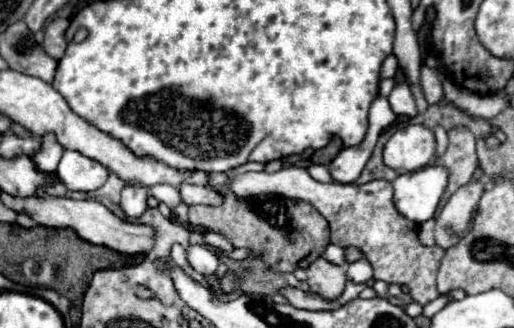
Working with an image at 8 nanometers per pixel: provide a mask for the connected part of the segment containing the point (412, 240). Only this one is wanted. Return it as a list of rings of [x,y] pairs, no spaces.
[[[283,167],[277,173],[241,173],[231,179],[229,173],[209,173],[207,185],[215,191],[225,187],[225,193],[233,193],[237,199],[249,199],[259,195],[283,195],[287,199],[311,203],[331,227],[331,243],[339,247],[357,247],[367,255],[373,265],[373,279],[385,283],[407,285],[413,301],[427,305],[439,297],[435,277],[445,251],[437,245],[425,247],[417,239],[417,223],[401,217],[393,207],[393,187],[389,181],[371,181],[365,185],[343,183],[319,183],[303,167]]]

